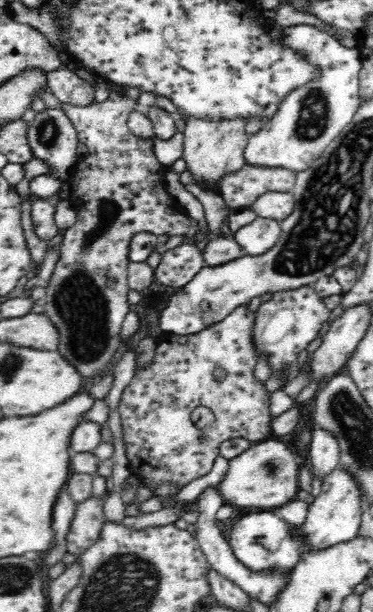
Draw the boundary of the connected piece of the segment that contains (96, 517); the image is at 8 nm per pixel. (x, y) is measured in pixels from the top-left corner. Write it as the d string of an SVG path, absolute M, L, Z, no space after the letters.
M105 497L89 498L76 505L76 512L66 535L68 553L75 559L86 552L100 536L107 521L103 514Z

